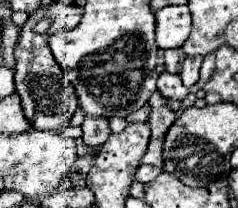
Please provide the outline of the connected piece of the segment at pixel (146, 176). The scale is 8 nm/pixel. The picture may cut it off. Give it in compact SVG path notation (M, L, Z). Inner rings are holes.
M140 165L138 171L136 171L136 175L134 175L134 179L140 181L140 183L150 183L150 181L154 181L160 173L162 173L162 169L158 169L158 167L152 167L152 165Z

